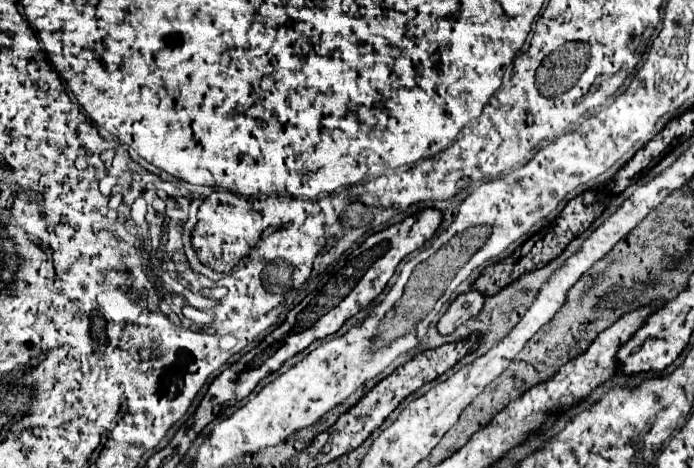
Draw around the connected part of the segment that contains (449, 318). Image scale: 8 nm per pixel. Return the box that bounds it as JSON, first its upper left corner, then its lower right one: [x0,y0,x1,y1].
[438,290,486,334]

